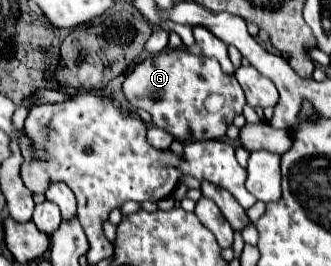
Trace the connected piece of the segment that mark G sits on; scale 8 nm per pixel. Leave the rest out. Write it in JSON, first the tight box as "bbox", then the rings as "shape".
{"bbox":[123,50,245,140],"shape":[[[167,50],[159,56],[149,56],[141,64],[133,68],[133,72],[123,82],[123,92],[127,100],[135,108],[143,108],[151,114],[151,120],[155,126],[167,130],[177,140],[213,140],[221,138],[227,130],[227,126],[233,122],[233,116],[239,114],[245,106],[243,88],[235,80],[235,76],[223,74],[217,60],[205,58],[201,54],[185,50]]]}

